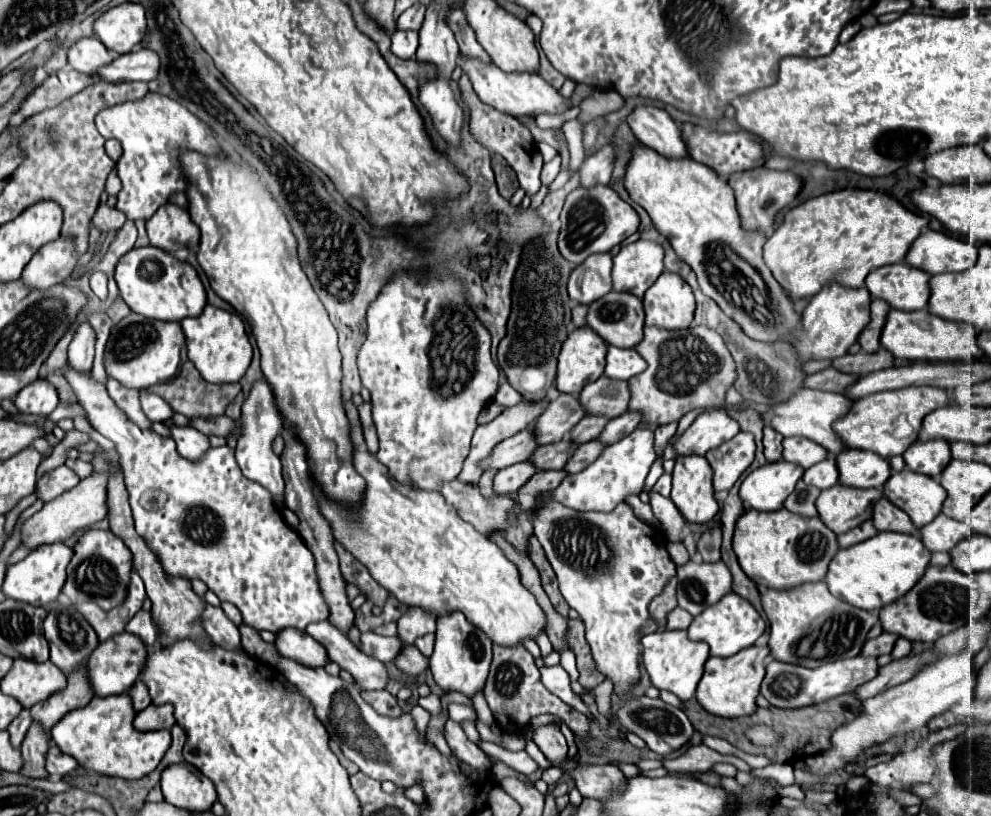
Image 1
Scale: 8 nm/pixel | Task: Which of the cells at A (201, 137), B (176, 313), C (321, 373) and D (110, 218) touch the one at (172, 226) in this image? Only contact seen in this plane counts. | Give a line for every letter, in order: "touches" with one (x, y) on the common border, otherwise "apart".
A: touches (156, 210)
B: touches (161, 248)
C: touches (196, 225)
D: apart

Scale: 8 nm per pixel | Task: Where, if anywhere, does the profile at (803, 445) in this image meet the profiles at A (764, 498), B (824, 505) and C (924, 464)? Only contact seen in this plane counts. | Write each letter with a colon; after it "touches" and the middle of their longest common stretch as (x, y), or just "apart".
A: touches (793, 463)
B: apart
C: apart

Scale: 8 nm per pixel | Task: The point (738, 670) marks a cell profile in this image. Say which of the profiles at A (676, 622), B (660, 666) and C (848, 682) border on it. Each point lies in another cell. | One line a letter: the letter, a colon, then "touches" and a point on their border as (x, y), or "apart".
A: apart
B: touches (701, 677)
C: touches (764, 676)

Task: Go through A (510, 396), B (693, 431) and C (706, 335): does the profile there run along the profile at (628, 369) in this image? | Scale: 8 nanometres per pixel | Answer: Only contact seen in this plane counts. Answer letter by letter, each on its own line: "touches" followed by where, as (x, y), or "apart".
A: apart
B: apart
C: touches (644, 361)

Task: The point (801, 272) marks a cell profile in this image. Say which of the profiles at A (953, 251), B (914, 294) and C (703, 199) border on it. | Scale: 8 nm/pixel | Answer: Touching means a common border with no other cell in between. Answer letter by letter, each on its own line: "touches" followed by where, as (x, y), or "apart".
A: touches (911, 243)
B: touches (880, 267)
C: touches (772, 272)

